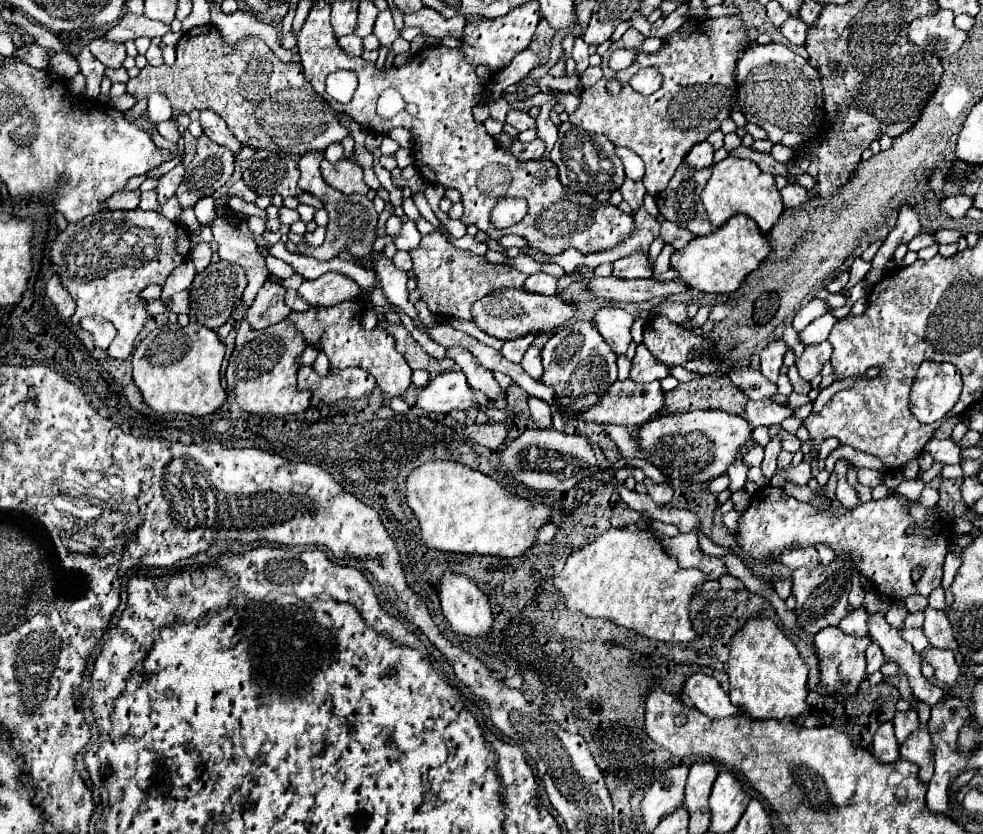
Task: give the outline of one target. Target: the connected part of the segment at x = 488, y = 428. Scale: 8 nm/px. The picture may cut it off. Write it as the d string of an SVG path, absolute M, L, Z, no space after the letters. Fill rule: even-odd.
M482 423L482 425L466 427L466 435L474 443L490 447L490 449L498 449L506 441L508 431L510 431L510 427L504 423Z

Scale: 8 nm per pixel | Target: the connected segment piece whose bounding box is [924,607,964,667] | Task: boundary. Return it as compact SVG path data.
M928 607L924 613L926 613L924 633L926 633L926 637L930 639L932 647L954 651L956 663L958 663L960 667L964 667L964 657L960 655L960 651L958 651L958 647L956 647L956 641L954 641L954 637L952 637L952 629L950 629L950 623L948 623L948 619L946 619L946 611L936 611L936 609Z

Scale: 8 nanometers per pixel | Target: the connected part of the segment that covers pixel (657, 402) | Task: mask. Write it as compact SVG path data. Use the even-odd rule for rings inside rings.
M626 379L626 381L616 381L608 387L608 391L598 399L596 405L592 405L588 411L582 411L580 415L574 415L574 417L580 417L582 421L596 421L596 423L618 423L618 425L624 425L624 427L634 427L638 423L644 423L646 419L652 419L656 417L660 411L664 409L664 391L660 387L660 381L652 381L652 383L636 383L632 379Z

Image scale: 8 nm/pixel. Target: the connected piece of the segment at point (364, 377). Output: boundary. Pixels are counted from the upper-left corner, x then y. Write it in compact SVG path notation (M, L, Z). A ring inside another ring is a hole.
M304 365L298 371L298 389L308 389L314 393L316 399L330 403L338 399L358 399L376 387L374 377L368 371L358 367L346 369L330 369L330 377L322 377L314 371L312 365Z

